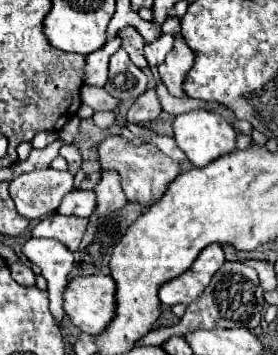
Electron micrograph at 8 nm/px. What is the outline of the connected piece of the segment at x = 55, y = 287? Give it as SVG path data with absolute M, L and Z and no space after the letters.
M30 238L22 252L26 258L42 270L42 276L48 282L50 292L50 312L56 322L62 322L62 292L68 284L68 274L74 264L72 252L54 238Z

